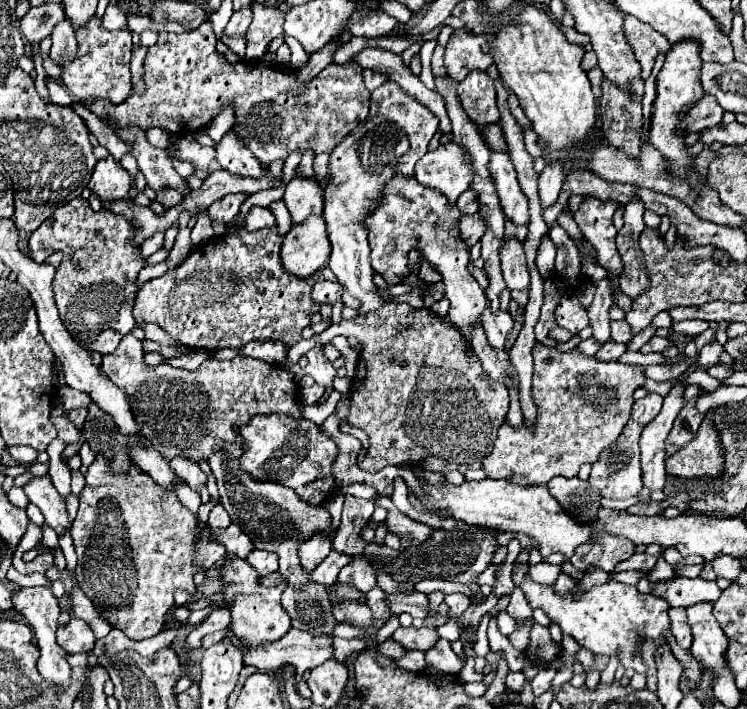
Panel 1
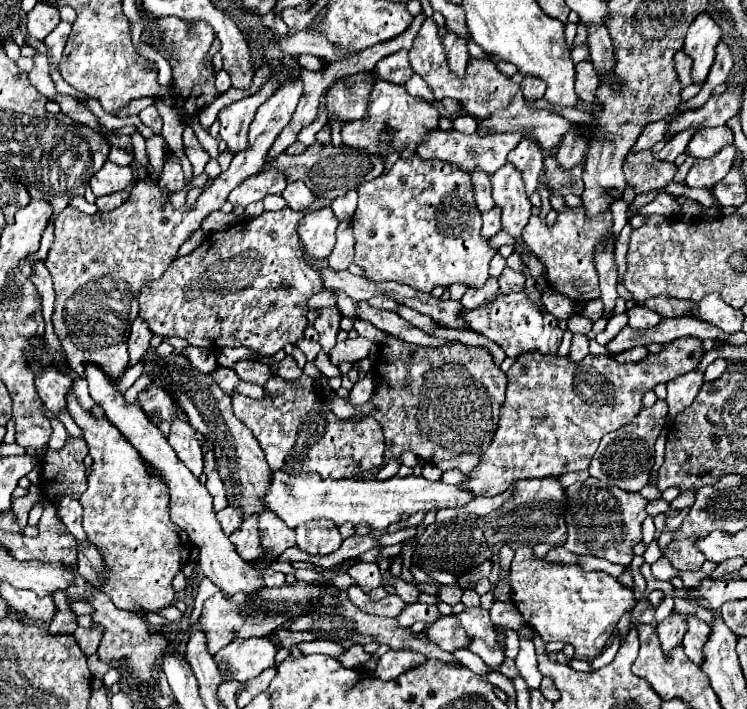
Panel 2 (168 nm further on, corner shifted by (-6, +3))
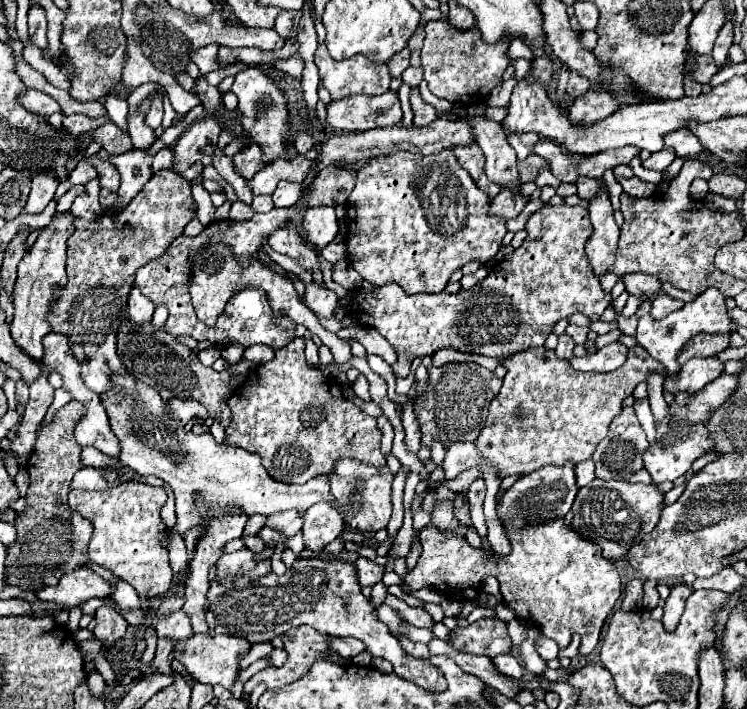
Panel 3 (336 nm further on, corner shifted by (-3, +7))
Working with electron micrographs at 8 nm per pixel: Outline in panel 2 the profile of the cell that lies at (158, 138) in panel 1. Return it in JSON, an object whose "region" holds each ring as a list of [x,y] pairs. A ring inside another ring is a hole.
{"region":[[[148,106],[146,110],[142,110],[142,112],[138,114],[138,118],[140,118],[140,120],[142,120],[142,124],[144,124],[144,126],[148,126],[154,134],[158,134],[158,132],[162,130],[162,118],[160,118],[160,114],[158,114],[156,106]]]}

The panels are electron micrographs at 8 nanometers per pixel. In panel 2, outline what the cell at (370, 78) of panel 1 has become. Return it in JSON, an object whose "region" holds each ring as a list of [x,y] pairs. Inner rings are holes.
{"region":[[[398,50],[396,54],[382,58],[376,64],[376,72],[378,72],[380,80],[392,82],[392,84],[404,84],[414,74],[410,60],[408,60],[408,50]]]}

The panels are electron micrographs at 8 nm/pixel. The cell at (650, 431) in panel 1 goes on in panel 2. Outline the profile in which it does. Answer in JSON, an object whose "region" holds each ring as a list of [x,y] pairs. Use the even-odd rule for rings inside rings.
{"region":[[[692,370],[684,376],[678,376],[676,380],[672,380],[668,384],[666,402],[670,406],[670,420],[674,420],[674,416],[680,410],[688,408],[694,402],[694,398],[700,392],[702,384],[704,384],[704,372],[702,370]]]}

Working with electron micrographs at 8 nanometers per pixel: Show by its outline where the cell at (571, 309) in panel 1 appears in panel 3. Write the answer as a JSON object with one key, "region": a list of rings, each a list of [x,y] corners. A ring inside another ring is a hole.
{"region":[[[569,324],[565,332],[567,332],[567,334],[569,334],[577,344],[583,344],[583,346],[587,346],[587,348],[593,346],[593,342],[587,340],[587,332],[589,332],[587,326],[575,326],[575,324]]]}

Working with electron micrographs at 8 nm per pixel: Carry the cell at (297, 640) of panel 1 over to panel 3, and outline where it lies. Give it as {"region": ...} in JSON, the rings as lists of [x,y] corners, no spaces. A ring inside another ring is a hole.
{"region":[[[193,634],[189,640],[179,644],[179,650],[183,652],[179,660],[185,664],[187,672],[193,674],[197,682],[203,684],[221,684],[223,688],[231,690],[237,682],[237,676],[241,672],[241,660],[249,654],[251,644],[249,640],[237,640],[237,636],[209,636],[209,634]]]}

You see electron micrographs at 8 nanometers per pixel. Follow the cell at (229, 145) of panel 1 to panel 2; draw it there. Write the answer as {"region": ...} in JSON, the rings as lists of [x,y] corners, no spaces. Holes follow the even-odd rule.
{"region":[[[270,78],[256,94],[246,96],[218,112],[220,138],[224,138],[224,142],[228,144],[228,150],[232,150],[234,154],[244,150],[244,144],[248,144],[248,126],[250,126],[258,106],[264,104],[264,100],[274,94],[278,83],[277,78]]]}

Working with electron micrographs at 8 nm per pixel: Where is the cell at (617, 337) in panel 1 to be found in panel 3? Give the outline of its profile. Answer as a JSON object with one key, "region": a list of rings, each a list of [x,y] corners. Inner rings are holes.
{"region":[[[663,294],[663,296],[657,296],[657,298],[653,298],[653,302],[651,302],[651,316],[655,318],[655,320],[663,320],[669,312],[673,312],[673,310],[677,310],[677,308],[681,308],[683,306],[683,302],[681,300],[675,300],[675,298],[669,298],[667,294]]]}

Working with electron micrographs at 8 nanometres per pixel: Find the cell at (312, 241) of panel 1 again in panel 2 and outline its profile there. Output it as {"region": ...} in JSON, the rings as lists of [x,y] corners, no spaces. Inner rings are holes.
{"region":[[[322,208],[316,212],[308,212],[298,226],[300,240],[312,260],[324,260],[330,256],[336,244],[336,226],[338,220],[332,208]]]}

